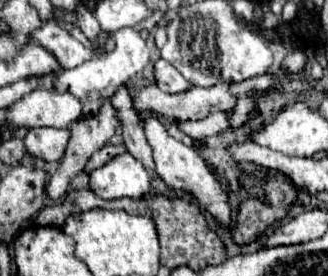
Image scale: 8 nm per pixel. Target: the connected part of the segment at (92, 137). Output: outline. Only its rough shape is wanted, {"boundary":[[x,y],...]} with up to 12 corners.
{"boundary":[[111,103],[69,127],[63,163],[47,183],[49,199],[67,193],[119,119]]}

